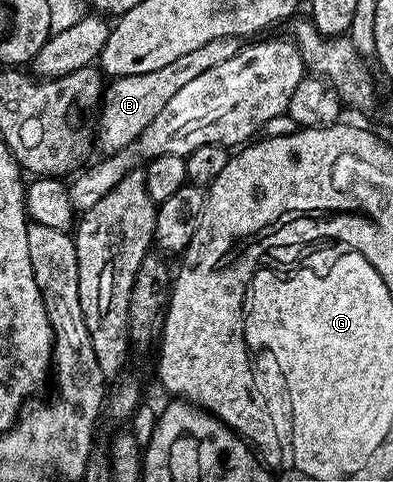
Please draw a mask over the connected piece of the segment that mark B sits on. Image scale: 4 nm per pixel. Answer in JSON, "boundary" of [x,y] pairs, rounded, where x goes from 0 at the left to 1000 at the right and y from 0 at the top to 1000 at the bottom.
{"boundary":[[[606,79],[547,81],[534,89],[522,89],[504,104],[486,106],[483,112],[466,114],[463,120],[445,122],[443,129],[425,131],[417,139],[405,139],[397,147],[285,166],[260,199],[247,234],[247,241],[252,239],[247,268],[242,259],[242,297],[244,303],[249,297],[260,311],[257,317],[267,322],[293,317],[338,295],[394,247],[394,239],[405,239],[407,230],[425,222],[427,207],[468,174],[486,172],[499,158],[534,145],[537,139],[573,131],[611,100],[613,89]]]}

